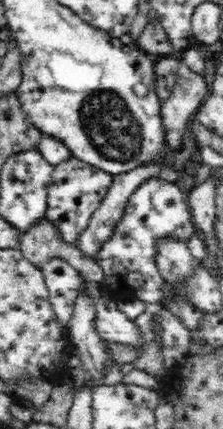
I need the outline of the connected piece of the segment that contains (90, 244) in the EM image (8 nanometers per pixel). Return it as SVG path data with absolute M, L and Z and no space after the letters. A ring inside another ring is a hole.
M147 164L147 166L141 166L141 168L135 168L130 172L116 175L113 178L113 182L101 205L97 208L97 211L92 215L88 222L88 228L81 234L78 240L77 248L86 256L86 258L93 259L93 256L97 252L101 252L104 245L113 237L113 232L116 230L117 223L125 213L126 202L133 195L133 192L137 188L141 187L146 181L150 179L156 179L156 177L164 170L162 164Z

